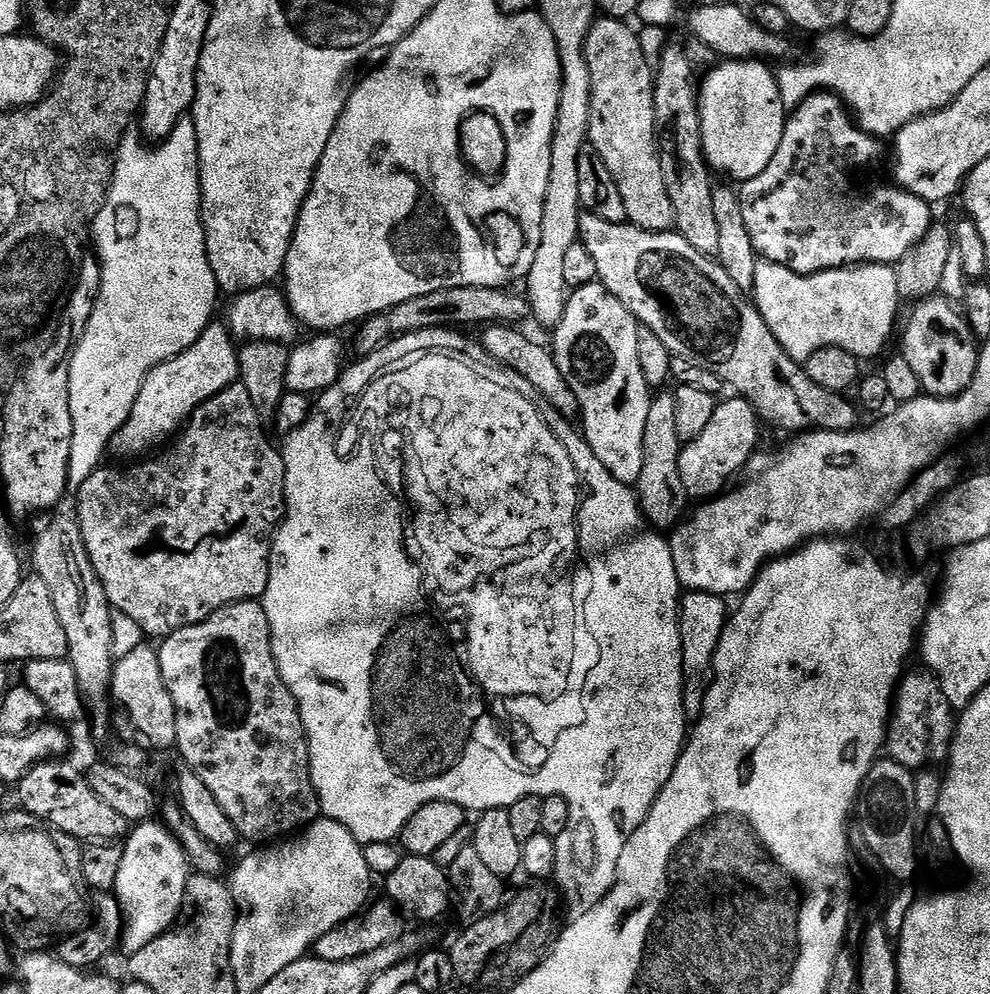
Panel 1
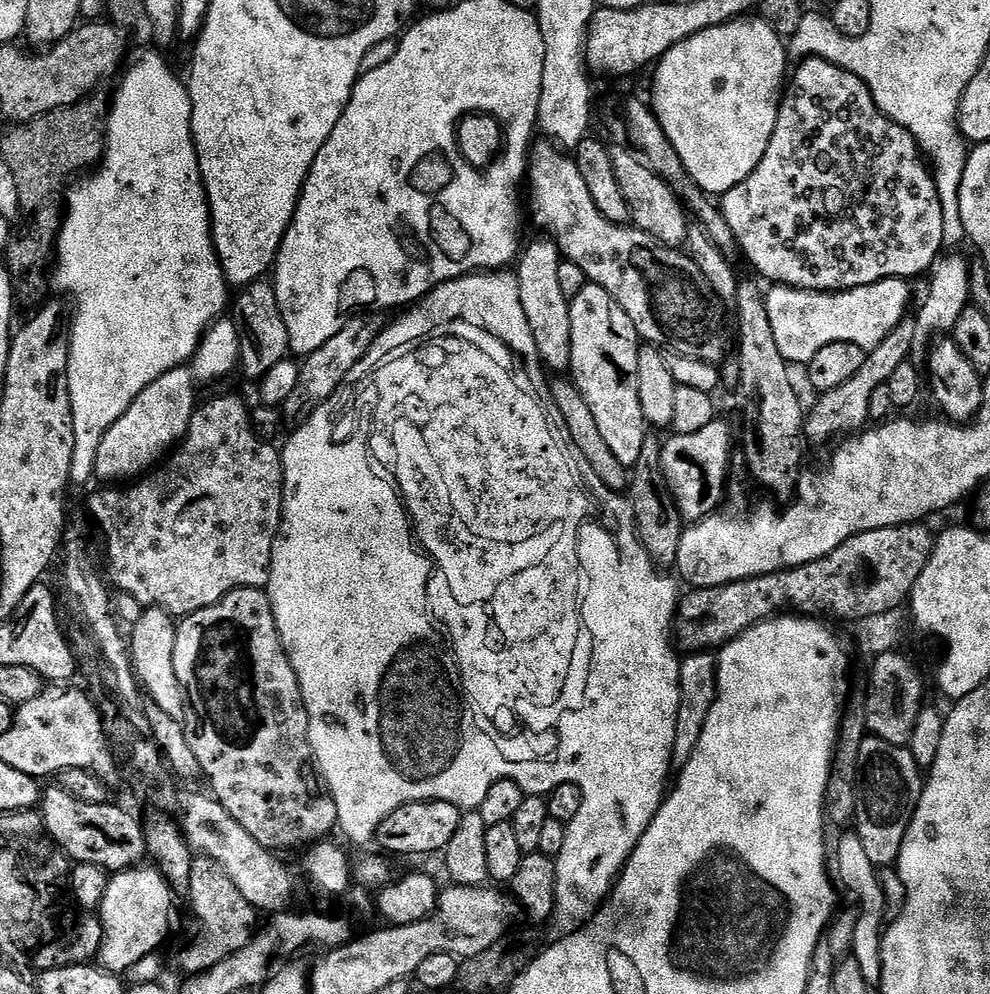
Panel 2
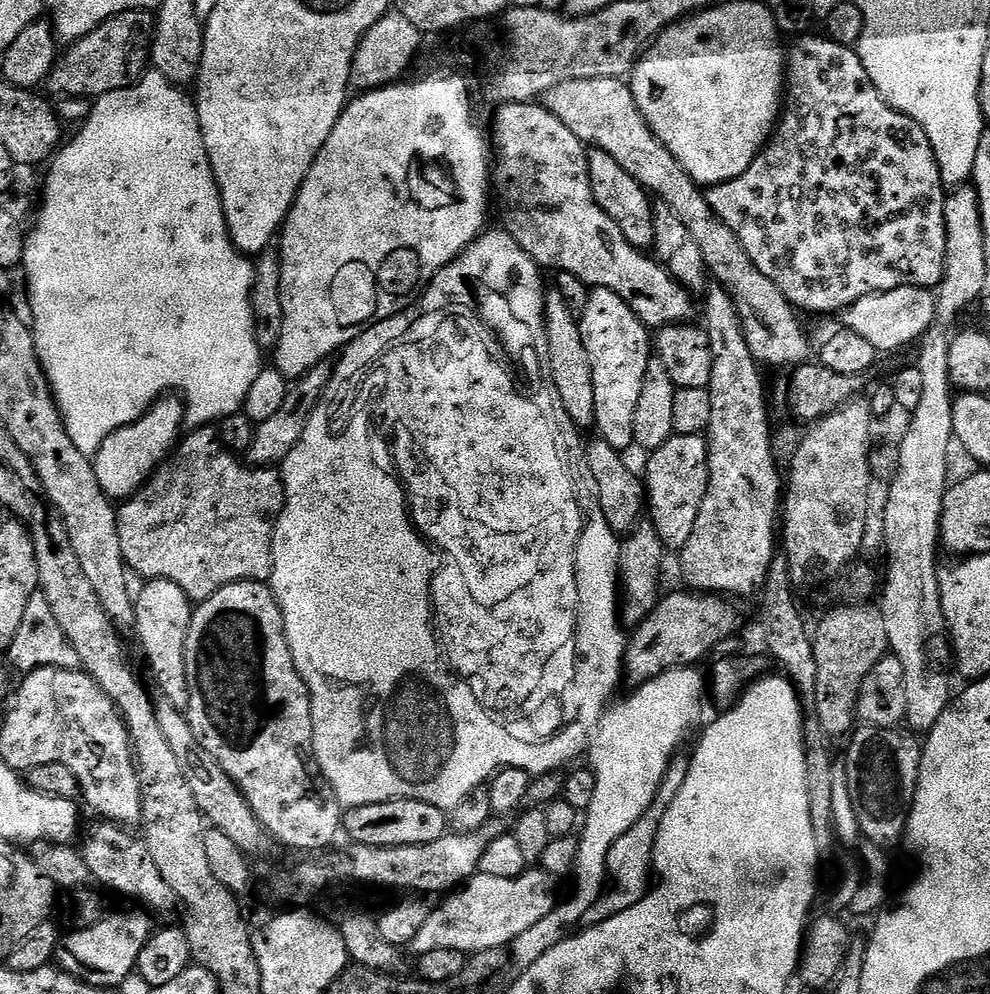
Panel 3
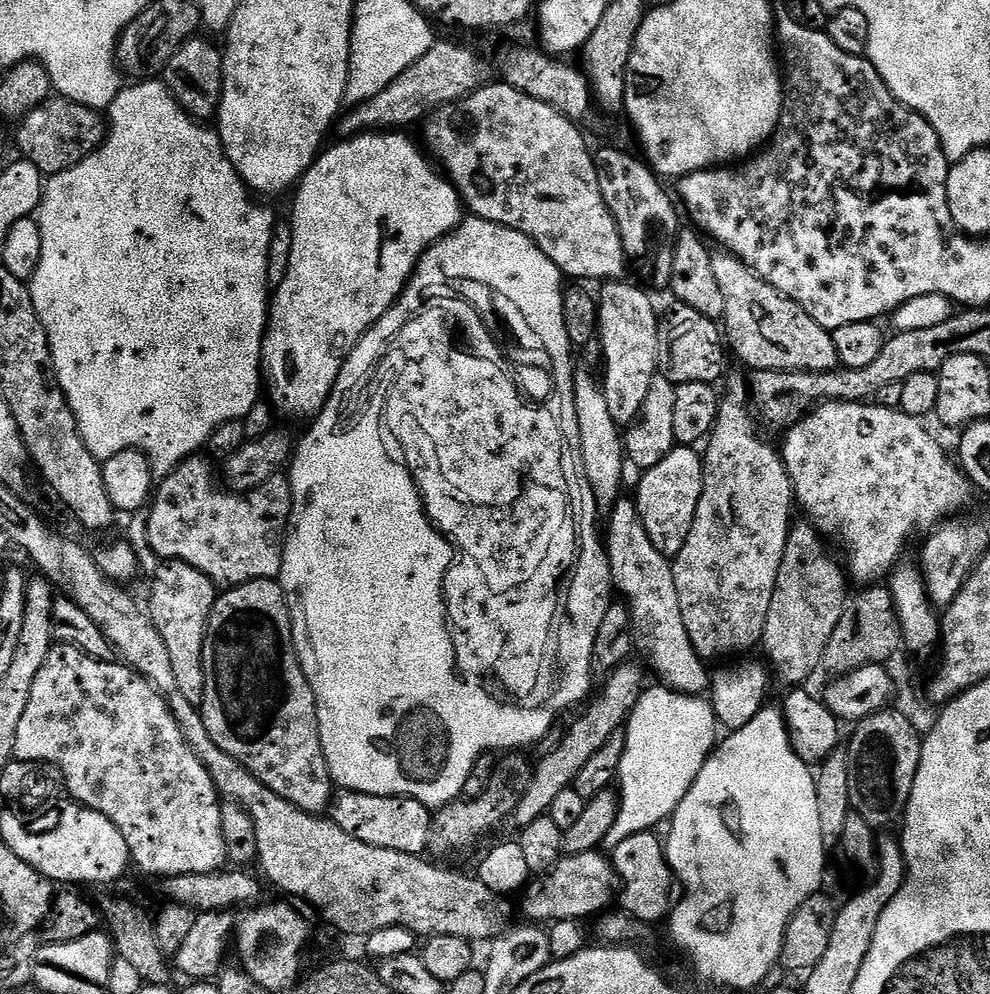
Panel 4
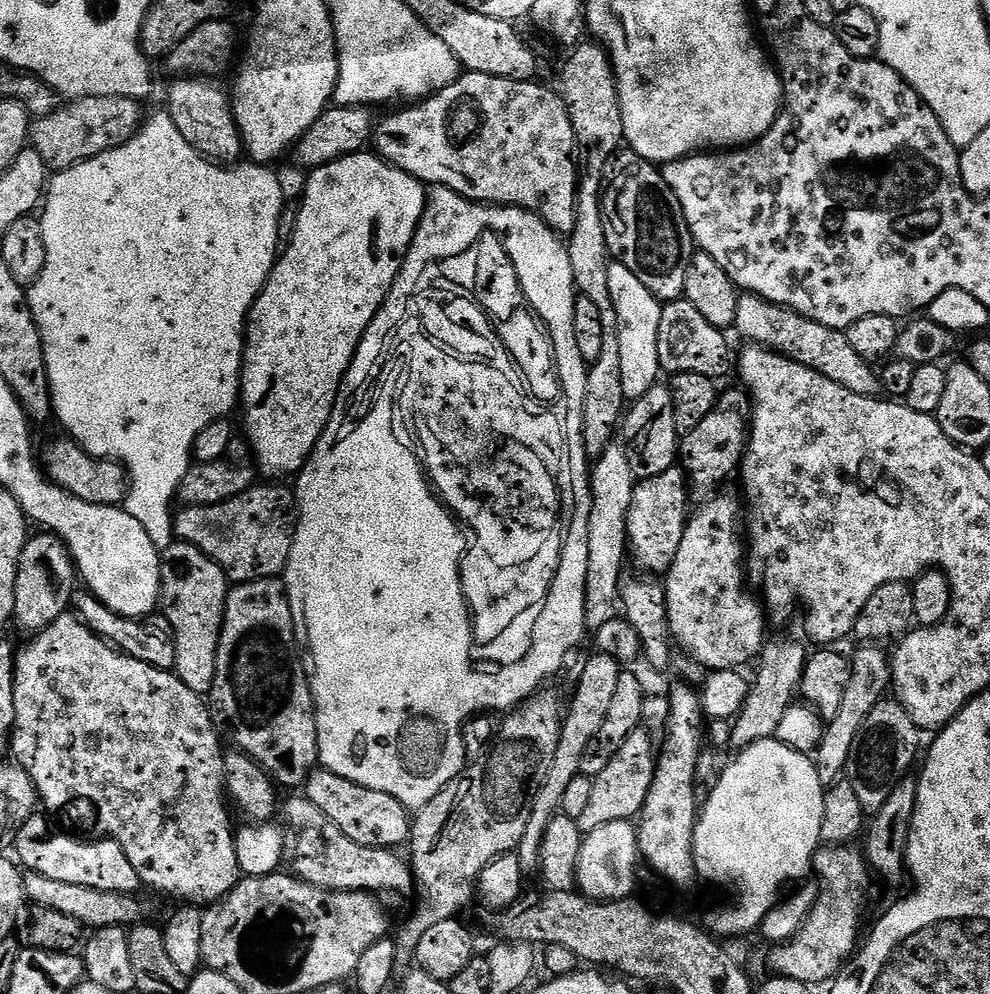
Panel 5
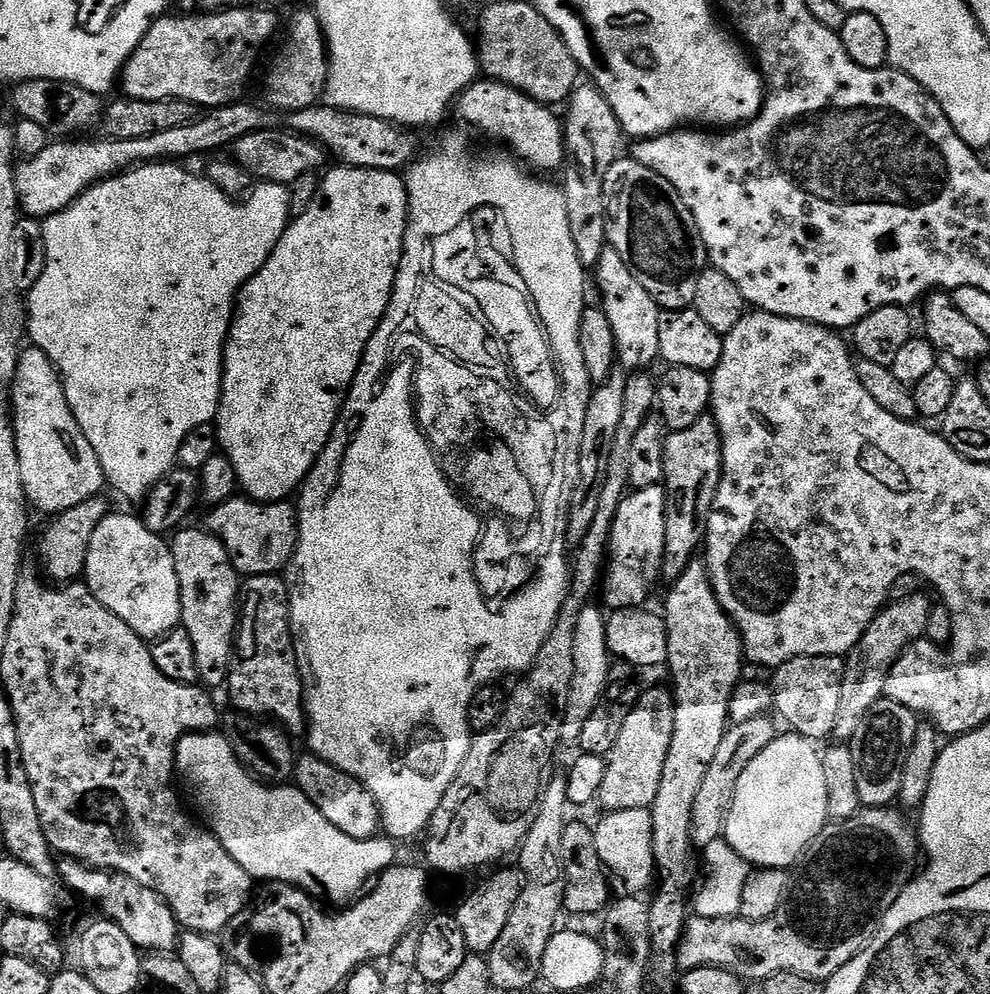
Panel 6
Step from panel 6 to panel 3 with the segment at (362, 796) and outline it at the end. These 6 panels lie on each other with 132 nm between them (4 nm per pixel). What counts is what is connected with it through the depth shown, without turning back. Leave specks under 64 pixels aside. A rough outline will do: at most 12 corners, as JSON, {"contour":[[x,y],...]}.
{"contour":[[421,800],[349,808],[342,828],[366,846],[418,846],[449,831]]}

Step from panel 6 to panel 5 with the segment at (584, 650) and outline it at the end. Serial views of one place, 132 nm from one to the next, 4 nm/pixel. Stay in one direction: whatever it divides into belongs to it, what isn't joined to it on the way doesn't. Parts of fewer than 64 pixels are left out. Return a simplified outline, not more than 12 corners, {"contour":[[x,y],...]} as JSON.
{"contour":[[623,443],[591,465],[586,622],[618,616],[638,483]]}

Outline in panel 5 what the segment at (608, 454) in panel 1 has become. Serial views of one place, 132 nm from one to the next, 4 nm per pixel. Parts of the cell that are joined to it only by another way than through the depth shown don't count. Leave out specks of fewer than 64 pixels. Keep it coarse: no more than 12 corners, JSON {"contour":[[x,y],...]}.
{"contour":[[609,263],[618,310],[624,399],[662,376],[661,301],[624,264]]}

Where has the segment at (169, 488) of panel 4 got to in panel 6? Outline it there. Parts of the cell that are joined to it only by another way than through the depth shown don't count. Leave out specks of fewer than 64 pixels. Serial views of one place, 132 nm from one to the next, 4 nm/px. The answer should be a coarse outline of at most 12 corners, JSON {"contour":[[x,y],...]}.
{"contour":[[237,494],[207,531],[241,577],[280,574],[300,541],[295,503]]}

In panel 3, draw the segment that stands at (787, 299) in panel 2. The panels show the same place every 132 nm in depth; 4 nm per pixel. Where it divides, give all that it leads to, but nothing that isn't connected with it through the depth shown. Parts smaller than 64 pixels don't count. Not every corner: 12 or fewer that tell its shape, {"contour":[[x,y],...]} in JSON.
{"contour":[[931,288],[870,294],[843,327],[877,353],[915,345],[936,323]]}

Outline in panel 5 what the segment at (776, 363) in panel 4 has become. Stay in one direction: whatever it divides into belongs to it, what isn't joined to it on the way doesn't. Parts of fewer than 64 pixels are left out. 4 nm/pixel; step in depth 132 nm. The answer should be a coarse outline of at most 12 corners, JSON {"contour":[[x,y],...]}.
{"contour":[[741,295],[734,328],[854,394],[877,369],[841,329]]}

